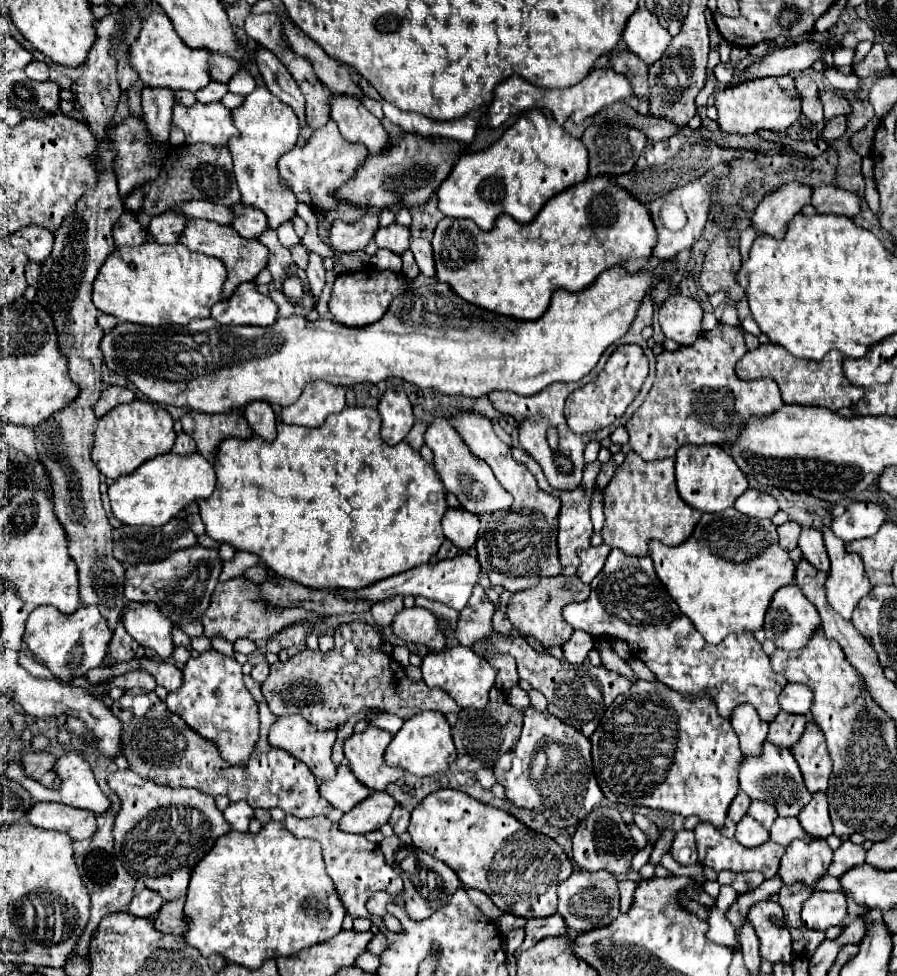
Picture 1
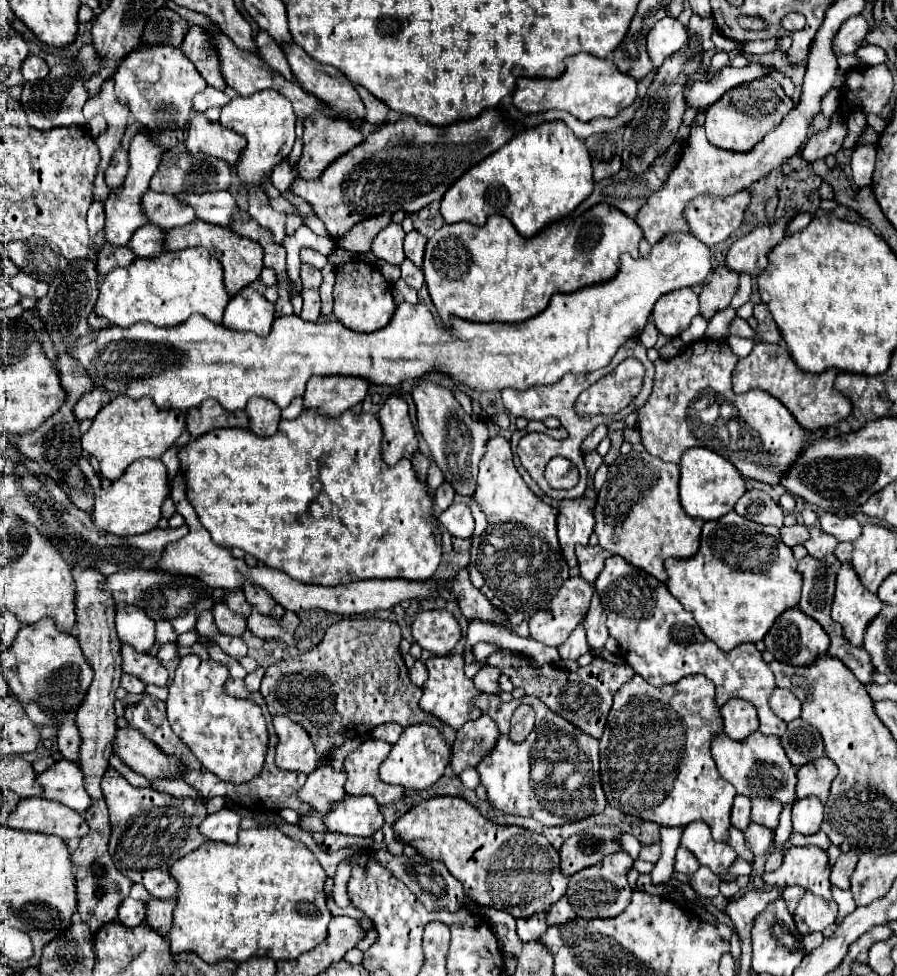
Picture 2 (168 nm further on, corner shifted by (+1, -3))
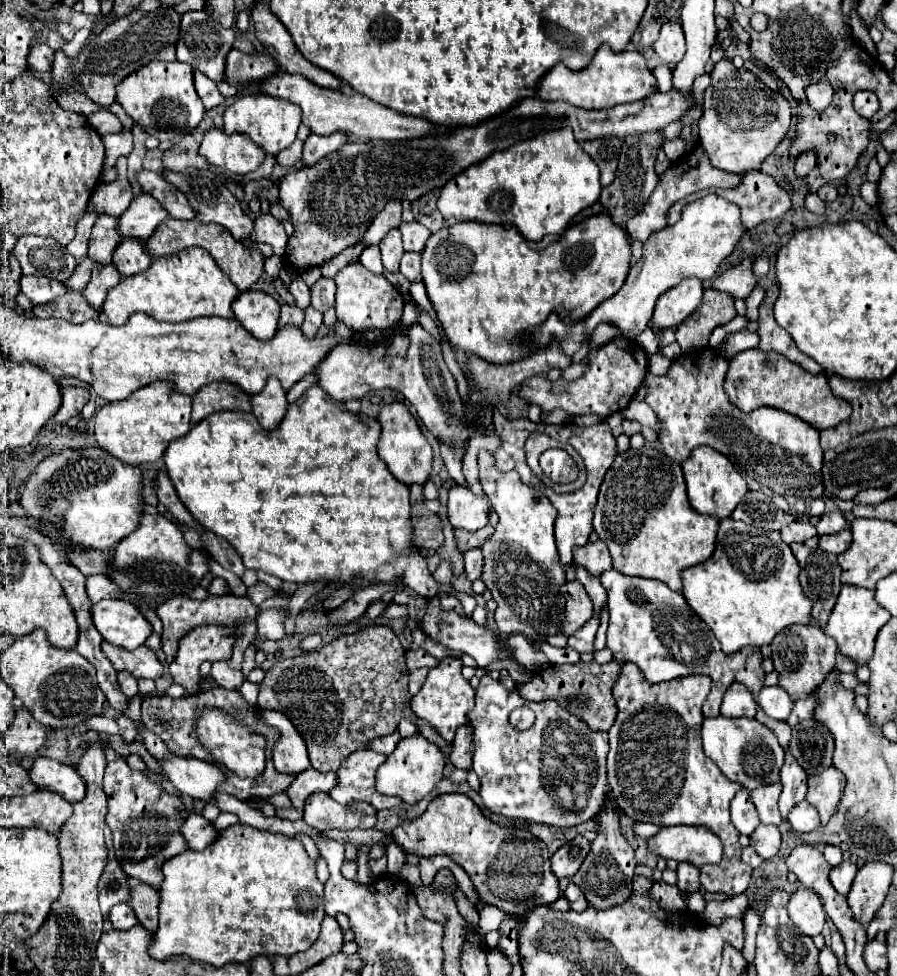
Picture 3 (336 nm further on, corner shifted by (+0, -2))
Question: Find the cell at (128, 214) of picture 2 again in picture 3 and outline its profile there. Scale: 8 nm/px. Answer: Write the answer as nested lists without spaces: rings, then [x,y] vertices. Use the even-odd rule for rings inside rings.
[[[101,214],[93,226],[91,238],[89,238],[89,256],[91,260],[99,264],[109,264],[113,258],[115,248],[121,244],[123,236],[117,232],[119,218]]]

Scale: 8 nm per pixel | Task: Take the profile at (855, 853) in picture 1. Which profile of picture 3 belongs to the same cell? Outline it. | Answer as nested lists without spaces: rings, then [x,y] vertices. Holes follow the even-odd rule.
[[[845,858],[839,866],[835,866],[831,870],[831,884],[833,888],[839,892],[839,894],[849,894],[851,890],[851,884],[853,884],[853,878],[857,874],[857,864],[851,860],[851,858]]]

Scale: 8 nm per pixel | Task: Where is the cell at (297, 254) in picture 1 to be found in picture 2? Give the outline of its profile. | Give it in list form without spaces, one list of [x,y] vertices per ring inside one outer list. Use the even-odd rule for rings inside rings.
[[[302,265],[302,283],[306,289],[320,289],[322,273],[310,265]]]

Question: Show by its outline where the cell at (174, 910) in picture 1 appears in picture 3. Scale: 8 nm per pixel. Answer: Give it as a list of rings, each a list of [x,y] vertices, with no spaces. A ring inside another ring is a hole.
[[[137,884],[131,890],[129,904],[131,904],[131,908],[135,906],[139,924],[153,934],[155,926],[159,926],[159,892],[157,892],[157,888],[151,888],[147,884]]]

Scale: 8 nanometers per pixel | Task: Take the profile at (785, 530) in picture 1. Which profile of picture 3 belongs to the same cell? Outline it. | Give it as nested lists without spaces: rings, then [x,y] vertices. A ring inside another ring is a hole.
[[[793,522],[781,530],[781,540],[787,544],[805,542],[807,538],[815,538],[815,536],[817,536],[817,530],[809,522]]]

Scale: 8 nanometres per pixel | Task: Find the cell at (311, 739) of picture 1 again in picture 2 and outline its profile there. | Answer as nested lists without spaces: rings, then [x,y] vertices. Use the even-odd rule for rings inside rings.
[[[280,715],[274,717],[274,729],[280,739],[276,747],[276,765],[284,771],[312,773],[318,767],[318,753],[304,727]]]

